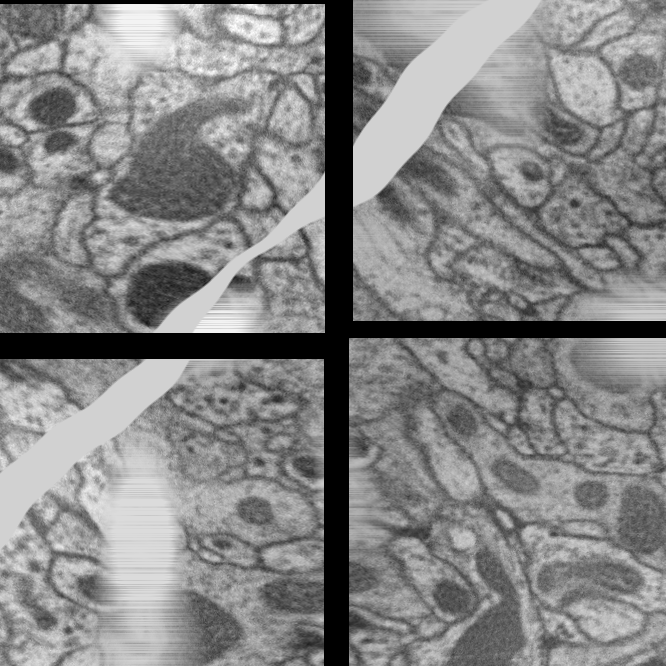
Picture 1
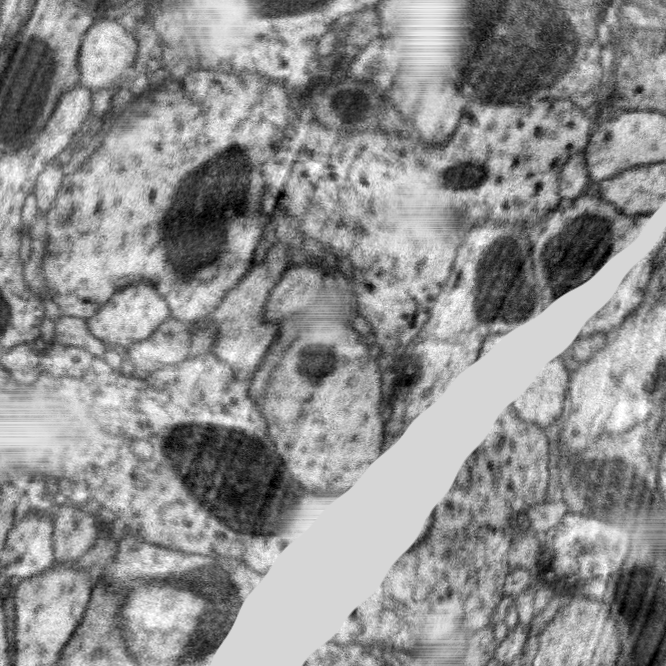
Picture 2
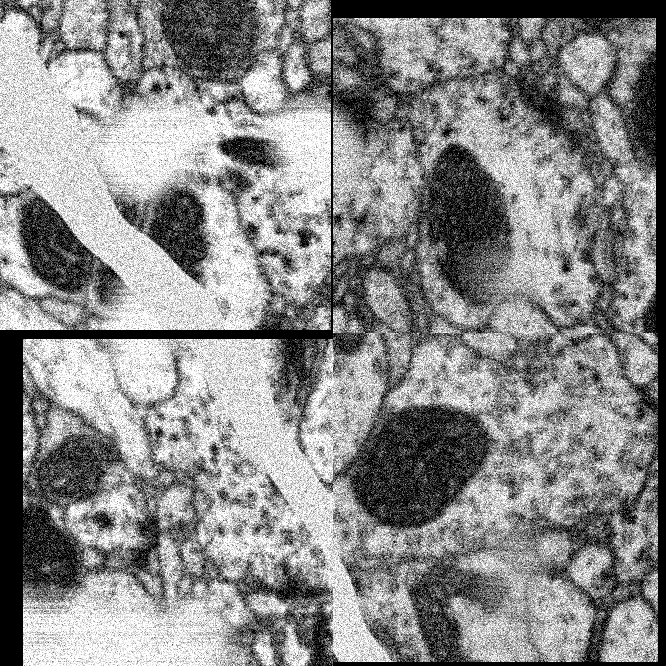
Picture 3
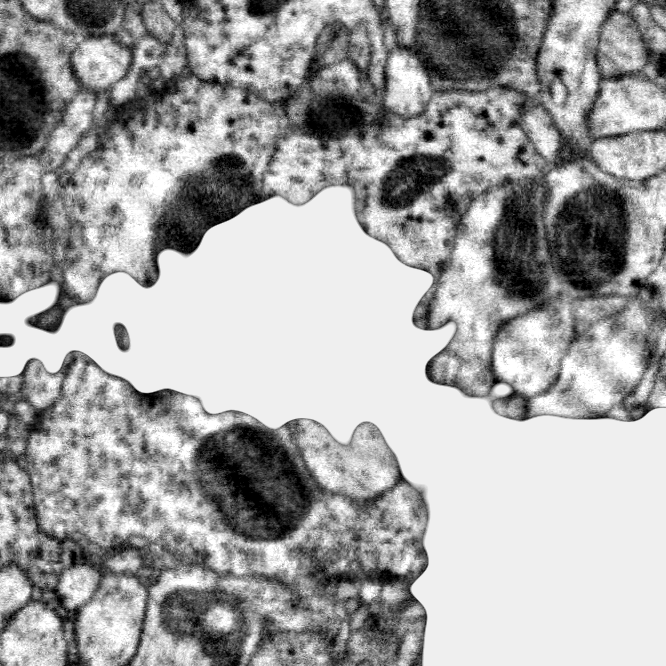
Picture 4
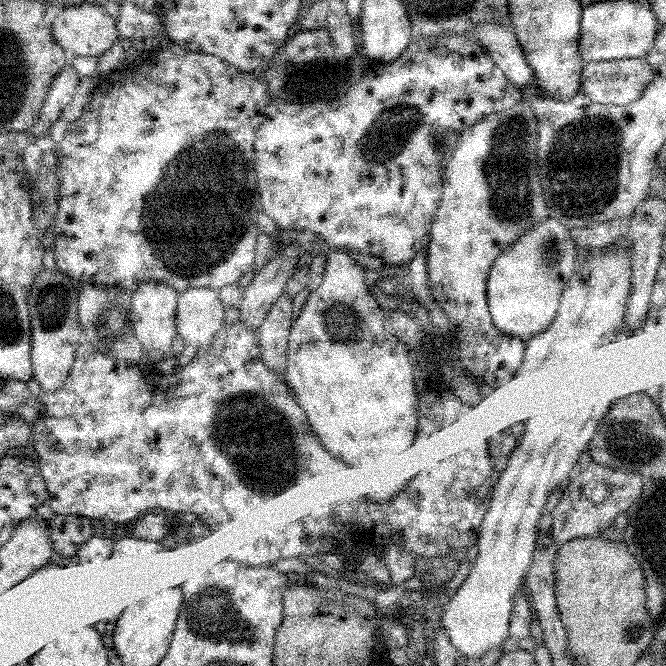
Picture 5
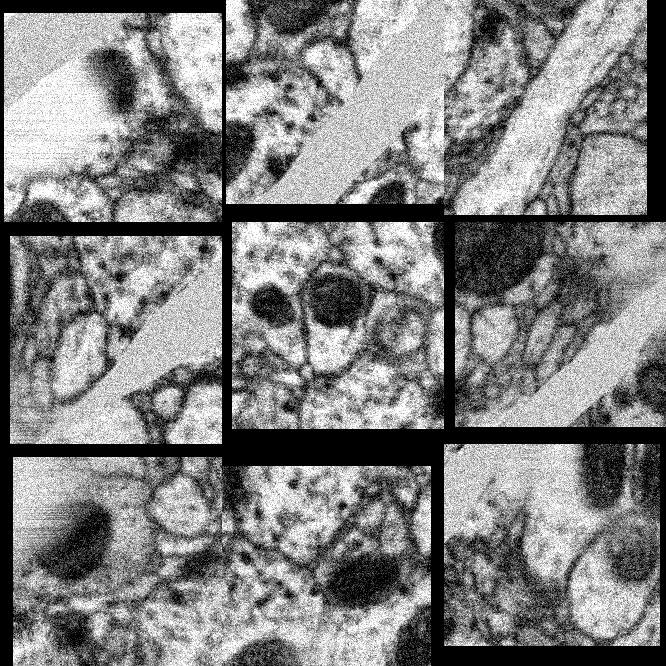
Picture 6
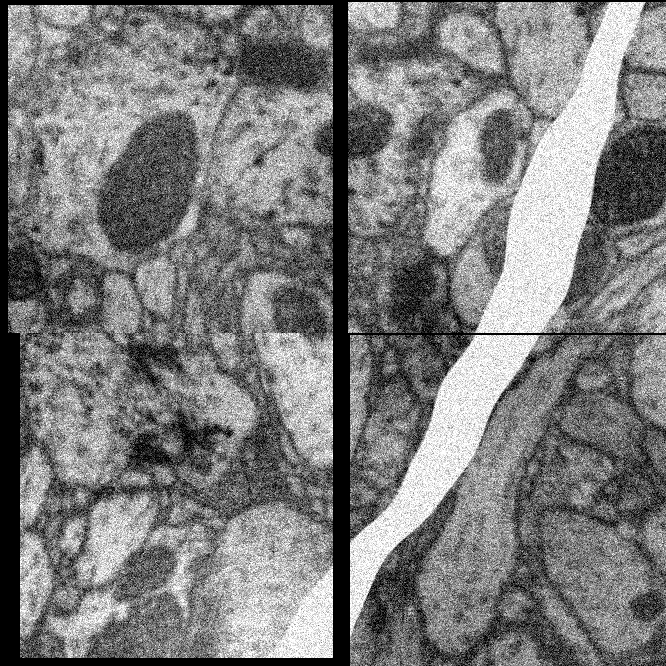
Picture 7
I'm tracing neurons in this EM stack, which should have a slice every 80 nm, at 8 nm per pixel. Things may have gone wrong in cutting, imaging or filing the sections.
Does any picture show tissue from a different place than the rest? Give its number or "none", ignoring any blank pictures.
1

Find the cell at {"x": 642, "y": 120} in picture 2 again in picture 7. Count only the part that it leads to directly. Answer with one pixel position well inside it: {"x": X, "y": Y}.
{"x": 664, "y": 38}

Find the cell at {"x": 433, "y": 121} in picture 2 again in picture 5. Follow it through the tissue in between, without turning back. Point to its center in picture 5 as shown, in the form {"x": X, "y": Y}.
{"x": 387, "y": 30}

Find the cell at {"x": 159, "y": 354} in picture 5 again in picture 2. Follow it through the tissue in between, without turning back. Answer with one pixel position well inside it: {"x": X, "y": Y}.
{"x": 128, "y": 318}

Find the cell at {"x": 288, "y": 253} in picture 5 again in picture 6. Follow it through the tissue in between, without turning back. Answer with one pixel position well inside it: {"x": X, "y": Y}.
{"x": 540, "y": 335}

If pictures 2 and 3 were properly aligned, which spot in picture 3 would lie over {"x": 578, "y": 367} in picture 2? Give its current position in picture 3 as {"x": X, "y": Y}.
{"x": 101, "y": 345}

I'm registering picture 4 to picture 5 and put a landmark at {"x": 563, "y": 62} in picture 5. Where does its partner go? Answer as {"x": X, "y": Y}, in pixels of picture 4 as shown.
{"x": 583, "y": 131}

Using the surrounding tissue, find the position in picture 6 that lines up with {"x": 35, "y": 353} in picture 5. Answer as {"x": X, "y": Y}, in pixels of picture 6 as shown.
{"x": 307, "y": 338}

